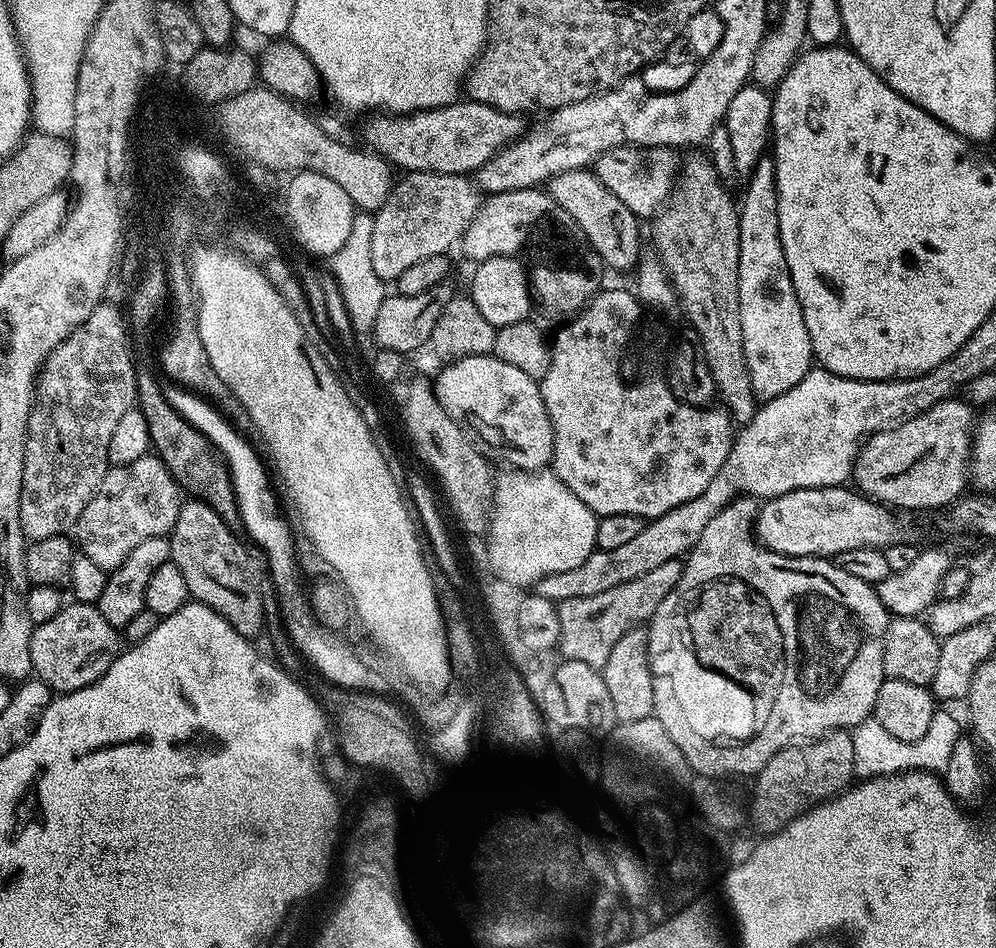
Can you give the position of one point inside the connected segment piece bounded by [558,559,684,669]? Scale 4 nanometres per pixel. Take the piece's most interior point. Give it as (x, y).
(589, 626)

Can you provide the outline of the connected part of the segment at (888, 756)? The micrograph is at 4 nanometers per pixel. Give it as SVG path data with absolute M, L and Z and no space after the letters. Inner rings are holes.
M937 710L934 718L930 718L930 730L918 738L918 742L902 742L902 738L894 738L875 718L863 720L851 729L854 742L855 775L860 778L873 776L889 776L893 772L909 772L911 770L940 770L947 765L950 754L954 754L954 742L962 735L960 724L944 710Z

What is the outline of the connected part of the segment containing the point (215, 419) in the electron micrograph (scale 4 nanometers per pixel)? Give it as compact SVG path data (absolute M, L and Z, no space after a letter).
M170 386L164 388L164 397L170 402L170 406L174 406L174 410L178 410L178 414L182 414L182 418L186 418L195 428L202 434L206 434L206 438L212 445L220 451L224 461L228 463L228 472L232 476L232 485L236 491L236 501L238 502L238 510L240 511L240 517L244 523L244 532L246 536L249 536L258 547L264 551L264 556L268 559L268 568L272 571L272 584L276 587L276 596L280 599L280 612L284 615L284 624L288 627L287 635L294 638L294 645L297 653L308 663L308 661L328 680L332 682L331 685L341 689L349 689L351 691L364 691L366 693L384 696L393 691L392 683L389 679L374 680L372 684L351 684L348 688L348 676L358 676L358 678L364 678L360 676L360 670L358 670L358 661L352 655L349 647L345 645L335 646L331 639L323 638L318 635L314 635L314 629L312 629L307 621L307 616L311 614L312 609L310 607L309 597L296 588L296 548L292 545L292 532L284 525L284 520L280 517L280 512L276 509L276 496L272 493L272 488L268 485L268 472L264 469L262 461L256 457L256 452L243 440L241 433L237 431L235 427L205 397L179 386Z

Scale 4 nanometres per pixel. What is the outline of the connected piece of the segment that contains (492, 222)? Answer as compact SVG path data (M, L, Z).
M540 186L497 192L489 195L485 200L488 201L485 204L483 201L477 207L458 241L458 248L461 248L472 259L472 262L519 253L519 248L523 249L527 245L524 231L528 228L528 224L535 225L543 221L546 216L544 212L553 211L554 208L553 201L546 198L545 189Z

